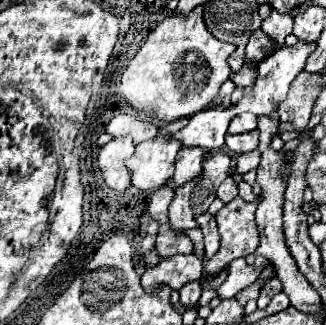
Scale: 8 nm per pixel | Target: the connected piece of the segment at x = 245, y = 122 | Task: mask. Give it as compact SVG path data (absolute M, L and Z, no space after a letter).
M240 113L236 115L232 121L230 121L230 127L228 127L228 133L230 135L240 135L240 133L248 133L252 129L256 129L256 115L252 113Z

